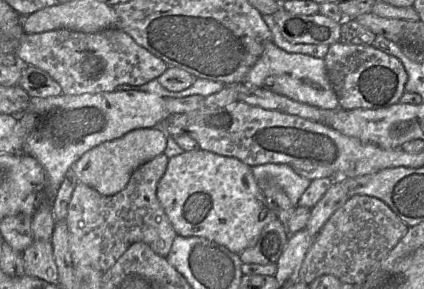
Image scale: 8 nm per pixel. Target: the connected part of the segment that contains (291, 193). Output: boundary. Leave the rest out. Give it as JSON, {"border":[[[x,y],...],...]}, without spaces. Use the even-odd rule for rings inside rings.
{"border":[[[288,164],[258,165],[252,167],[252,173],[266,198],[270,197],[273,191],[281,189],[295,207],[312,181],[297,174]]]}

